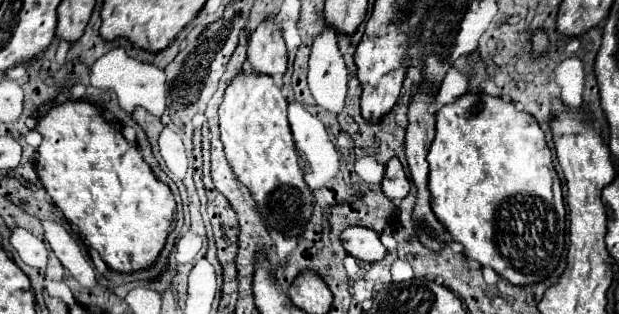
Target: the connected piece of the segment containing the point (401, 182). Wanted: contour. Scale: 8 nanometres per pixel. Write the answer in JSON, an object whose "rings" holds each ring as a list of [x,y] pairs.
{"rings":[[[396,156],[386,164],[386,174],[384,174],[384,180],[382,180],[382,190],[384,190],[384,194],[390,200],[404,198],[410,192],[408,174],[406,174],[402,162]]]}

